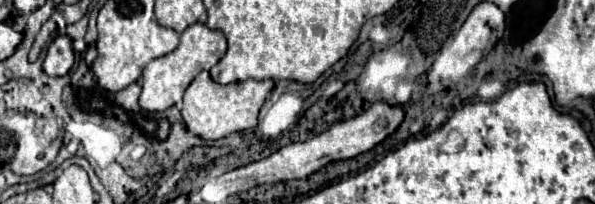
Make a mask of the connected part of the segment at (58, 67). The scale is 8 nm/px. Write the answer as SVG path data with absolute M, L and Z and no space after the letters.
M60 35L50 43L44 63L42 63L42 69L50 77L62 77L70 71L72 63L74 63L72 39L68 35Z

